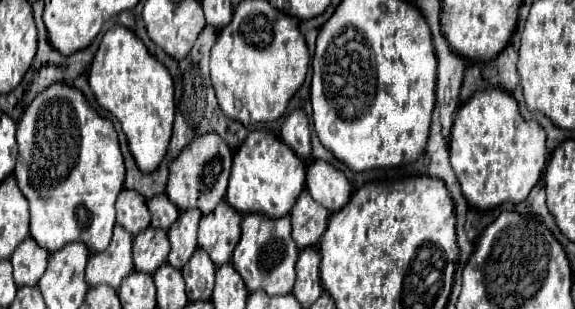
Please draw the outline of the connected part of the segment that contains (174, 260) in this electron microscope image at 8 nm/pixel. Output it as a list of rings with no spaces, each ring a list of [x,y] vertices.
[[[193,208],[193,210],[183,210],[179,214],[179,218],[175,220],[175,224],[169,228],[167,236],[171,242],[171,252],[167,262],[173,268],[183,268],[191,254],[197,250],[197,226],[201,220],[201,210]]]

